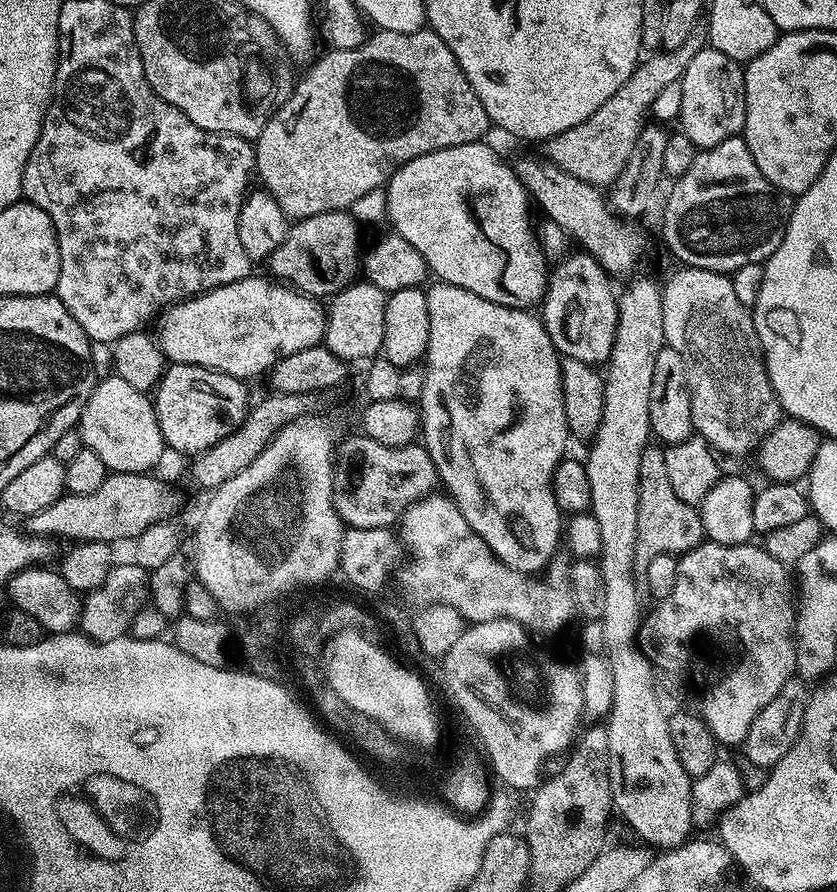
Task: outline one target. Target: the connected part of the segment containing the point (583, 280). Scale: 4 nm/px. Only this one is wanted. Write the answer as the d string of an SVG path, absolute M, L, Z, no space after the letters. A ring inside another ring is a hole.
M583 250L569 254L551 269L542 301L542 319L561 357L569 356L593 366L607 365L618 326L618 296L615 291L612 293L611 283L608 271Z

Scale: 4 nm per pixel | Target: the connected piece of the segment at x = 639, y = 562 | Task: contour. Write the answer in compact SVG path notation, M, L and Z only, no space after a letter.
M649 446L642 454L642 462L638 462L638 546L636 547L636 587L646 589L646 566L658 554L681 557L685 552L698 546L705 539L704 527L699 511L693 505L682 502L678 493L674 491L674 485L670 483L670 474L666 471L666 458L664 448L660 446Z

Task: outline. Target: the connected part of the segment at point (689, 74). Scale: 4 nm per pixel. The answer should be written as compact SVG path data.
M706 46L690 58L690 66L686 66L682 86L682 110L678 117L679 127L694 142L697 149L713 148L718 142L726 142L731 136L739 136L744 130L744 119L740 117L740 103L744 100L744 68L741 61L726 58L716 48Z

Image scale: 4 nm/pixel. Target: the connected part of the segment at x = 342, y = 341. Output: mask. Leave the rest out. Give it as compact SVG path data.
M353 282L331 297L326 308L323 347L329 348L339 360L367 362L384 346L386 330L386 302L389 293L367 282Z

